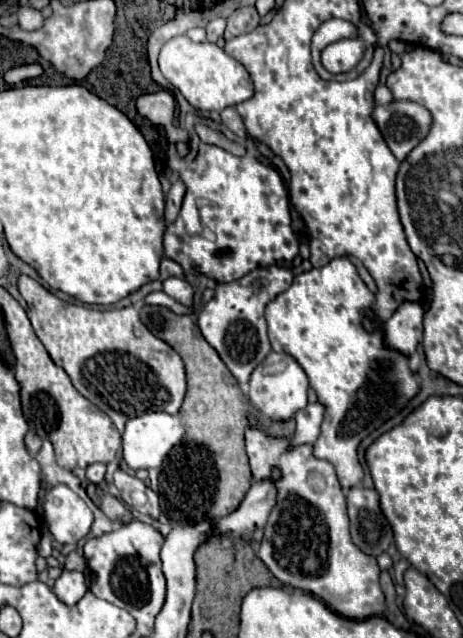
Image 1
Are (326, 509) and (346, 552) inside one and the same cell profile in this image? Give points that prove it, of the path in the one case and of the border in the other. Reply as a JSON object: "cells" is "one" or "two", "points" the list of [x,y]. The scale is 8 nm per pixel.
{"cells":"one","points":[[336,526]]}

